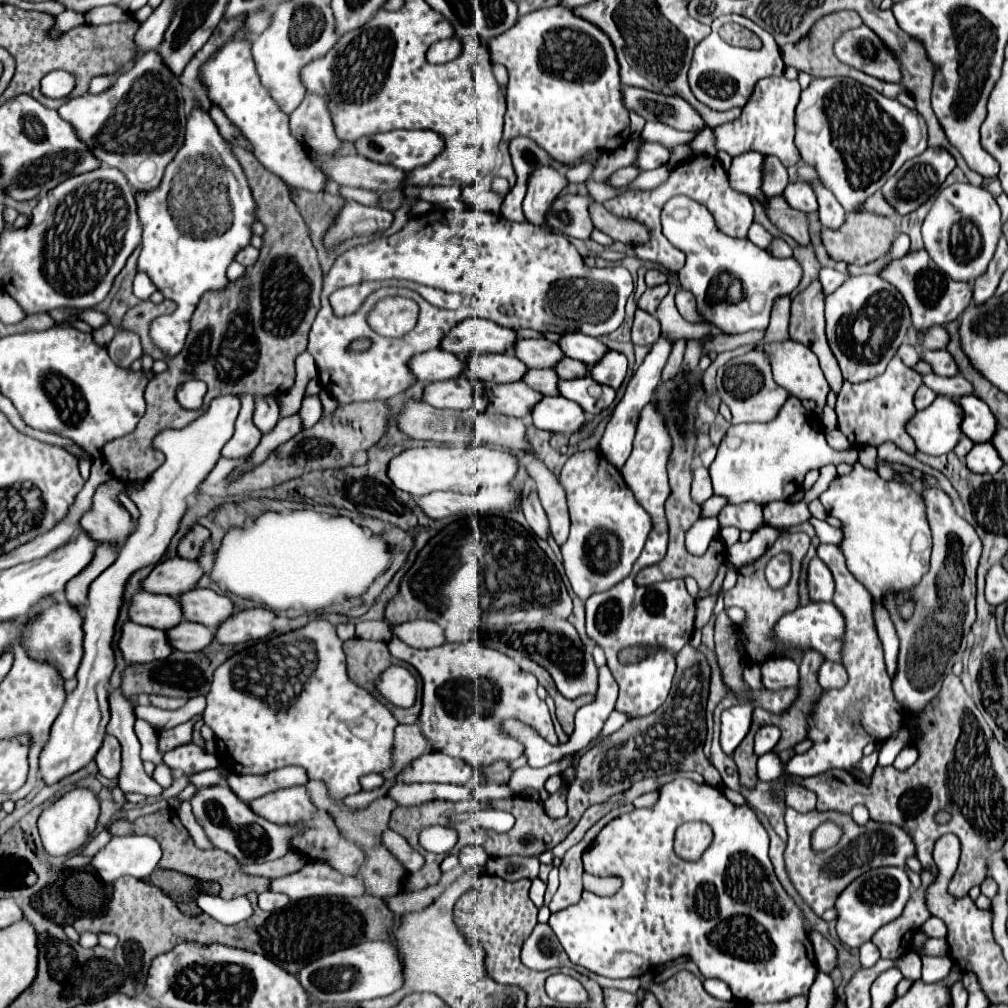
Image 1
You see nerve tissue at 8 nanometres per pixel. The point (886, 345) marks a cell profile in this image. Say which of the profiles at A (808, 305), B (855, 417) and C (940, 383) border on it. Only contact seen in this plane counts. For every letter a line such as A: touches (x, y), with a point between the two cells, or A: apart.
A: touches (828, 344)
B: touches (873, 377)
C: apart

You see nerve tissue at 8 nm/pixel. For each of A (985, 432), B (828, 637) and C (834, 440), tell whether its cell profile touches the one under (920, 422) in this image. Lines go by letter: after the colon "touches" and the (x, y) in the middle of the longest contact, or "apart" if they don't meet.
A: touches (962, 416)
B: apart
C: apart

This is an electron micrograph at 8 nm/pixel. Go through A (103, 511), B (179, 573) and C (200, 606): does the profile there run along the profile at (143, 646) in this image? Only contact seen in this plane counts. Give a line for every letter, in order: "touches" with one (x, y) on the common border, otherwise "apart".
A: apart
B: apart
C: apart

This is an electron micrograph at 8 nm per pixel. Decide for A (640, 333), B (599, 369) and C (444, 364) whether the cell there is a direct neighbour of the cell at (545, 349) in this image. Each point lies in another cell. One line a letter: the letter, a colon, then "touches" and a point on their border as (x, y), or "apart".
A: apart
B: apart
C: apart

